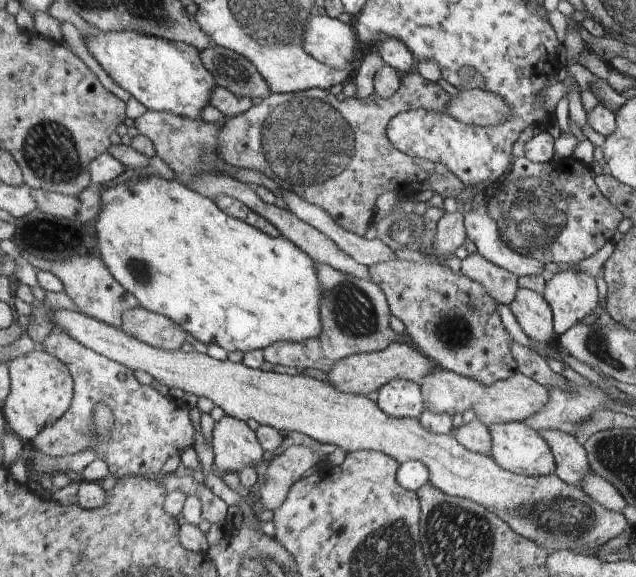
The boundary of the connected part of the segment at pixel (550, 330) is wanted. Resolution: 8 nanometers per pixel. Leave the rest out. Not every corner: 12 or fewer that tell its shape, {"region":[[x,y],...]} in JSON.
{"region":[[519,287],[508,306],[530,339],[550,342],[554,310]]}

